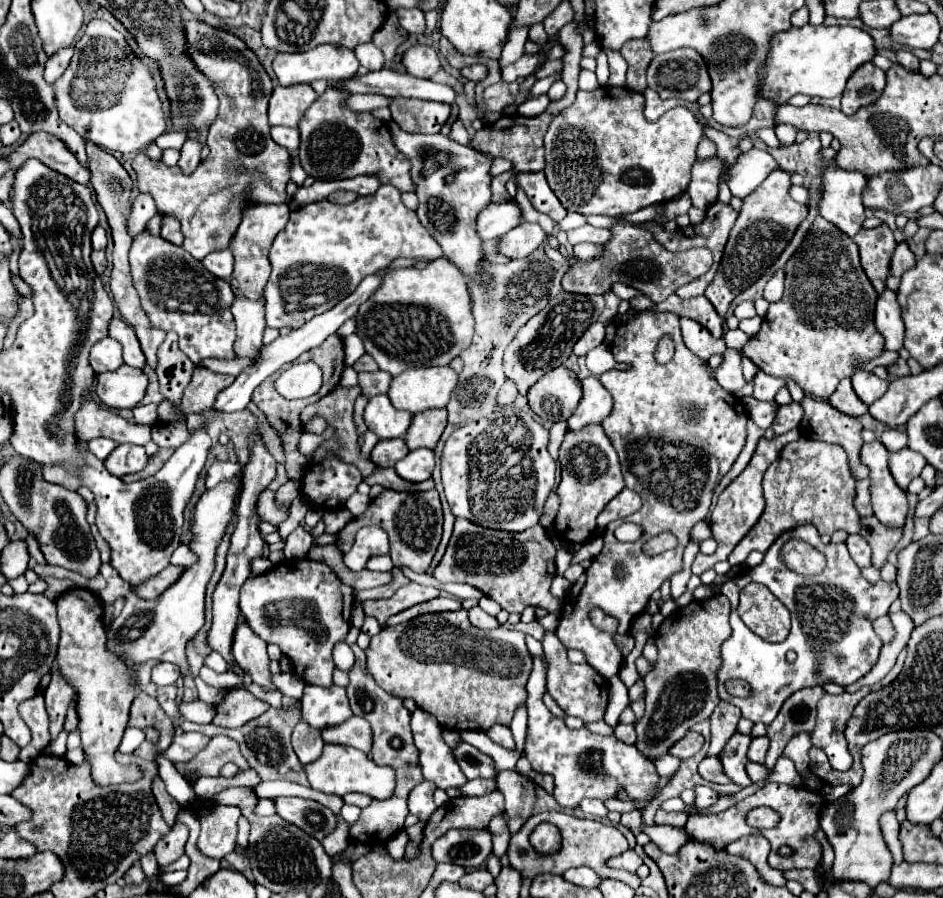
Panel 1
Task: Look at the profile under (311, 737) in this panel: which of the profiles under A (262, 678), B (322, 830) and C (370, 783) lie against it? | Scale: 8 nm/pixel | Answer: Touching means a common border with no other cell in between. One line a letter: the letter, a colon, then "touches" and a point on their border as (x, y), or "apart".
A: apart
B: apart
C: touches (317, 758)

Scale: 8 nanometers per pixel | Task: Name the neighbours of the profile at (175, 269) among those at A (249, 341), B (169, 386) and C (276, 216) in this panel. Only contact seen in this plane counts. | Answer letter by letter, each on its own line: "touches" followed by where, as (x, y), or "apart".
A: touches (234, 324)
B: touches (180, 348)
C: touches (231, 287)

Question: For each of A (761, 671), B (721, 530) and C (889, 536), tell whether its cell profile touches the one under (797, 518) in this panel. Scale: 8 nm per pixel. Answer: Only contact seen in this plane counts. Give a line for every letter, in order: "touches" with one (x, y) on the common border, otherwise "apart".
A: touches (793, 530)
B: touches (763, 494)
C: touches (861, 525)

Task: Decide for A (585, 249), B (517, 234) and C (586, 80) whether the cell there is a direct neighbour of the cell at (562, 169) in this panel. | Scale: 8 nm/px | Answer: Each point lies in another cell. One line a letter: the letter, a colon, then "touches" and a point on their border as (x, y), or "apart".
A: apart
B: apart
C: touches (589, 90)

